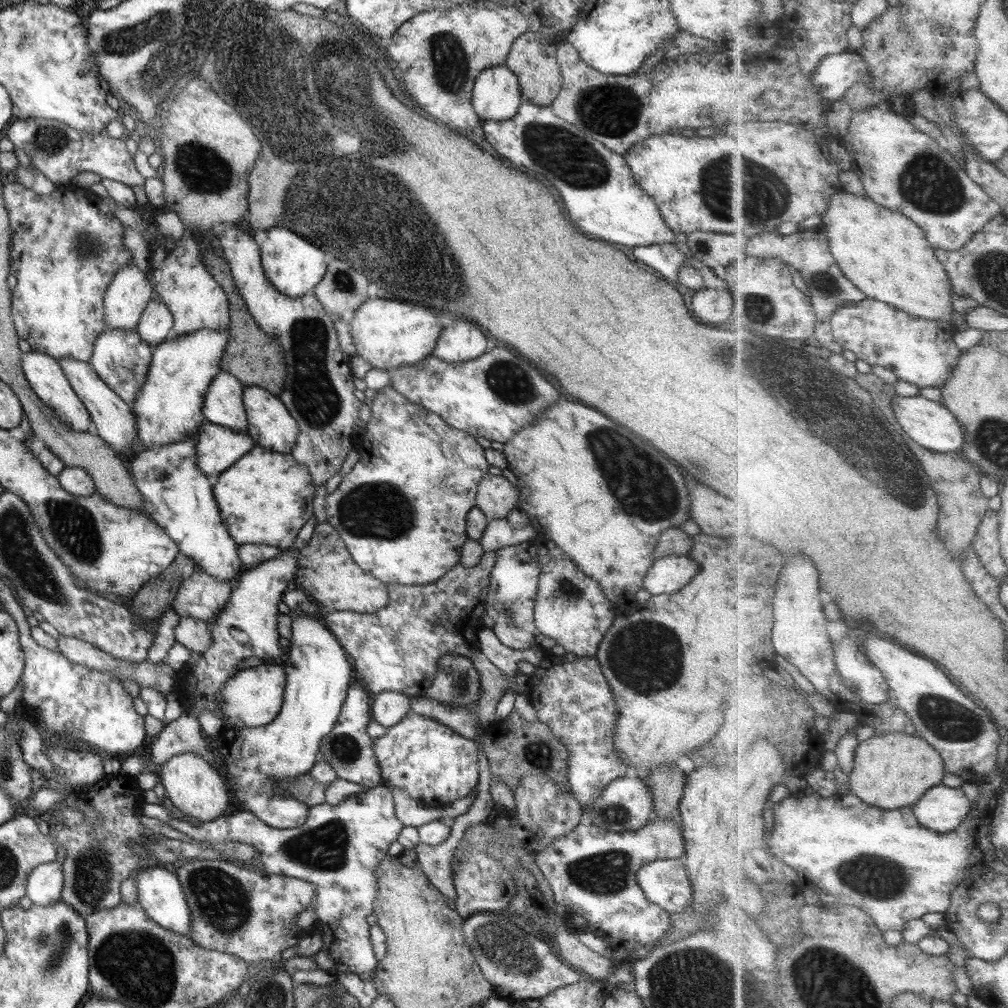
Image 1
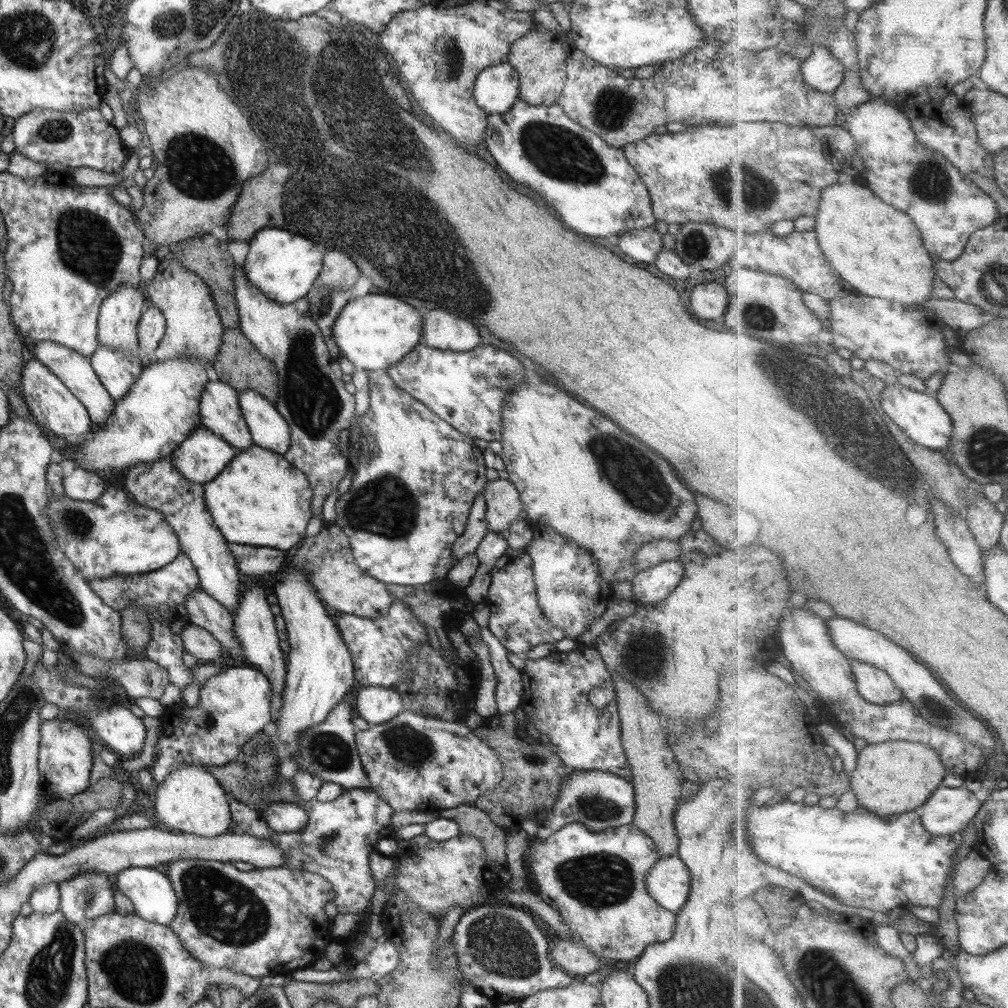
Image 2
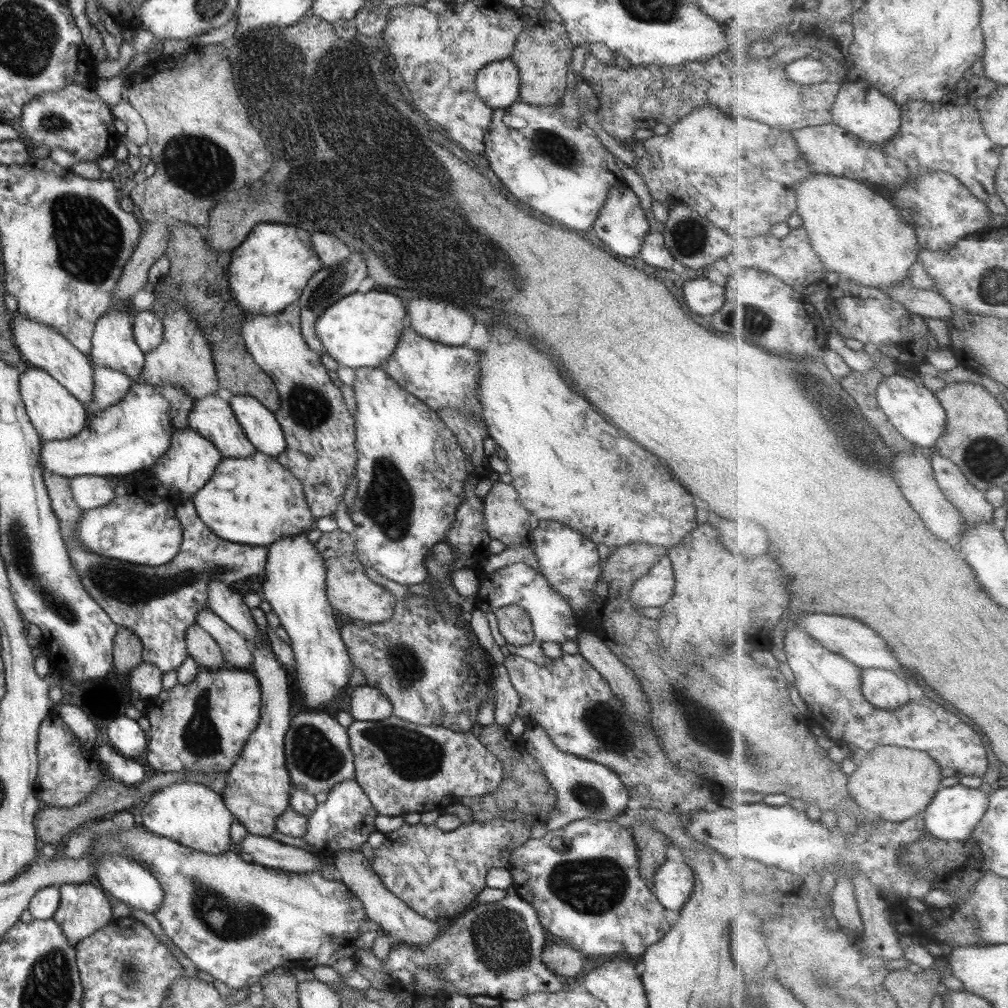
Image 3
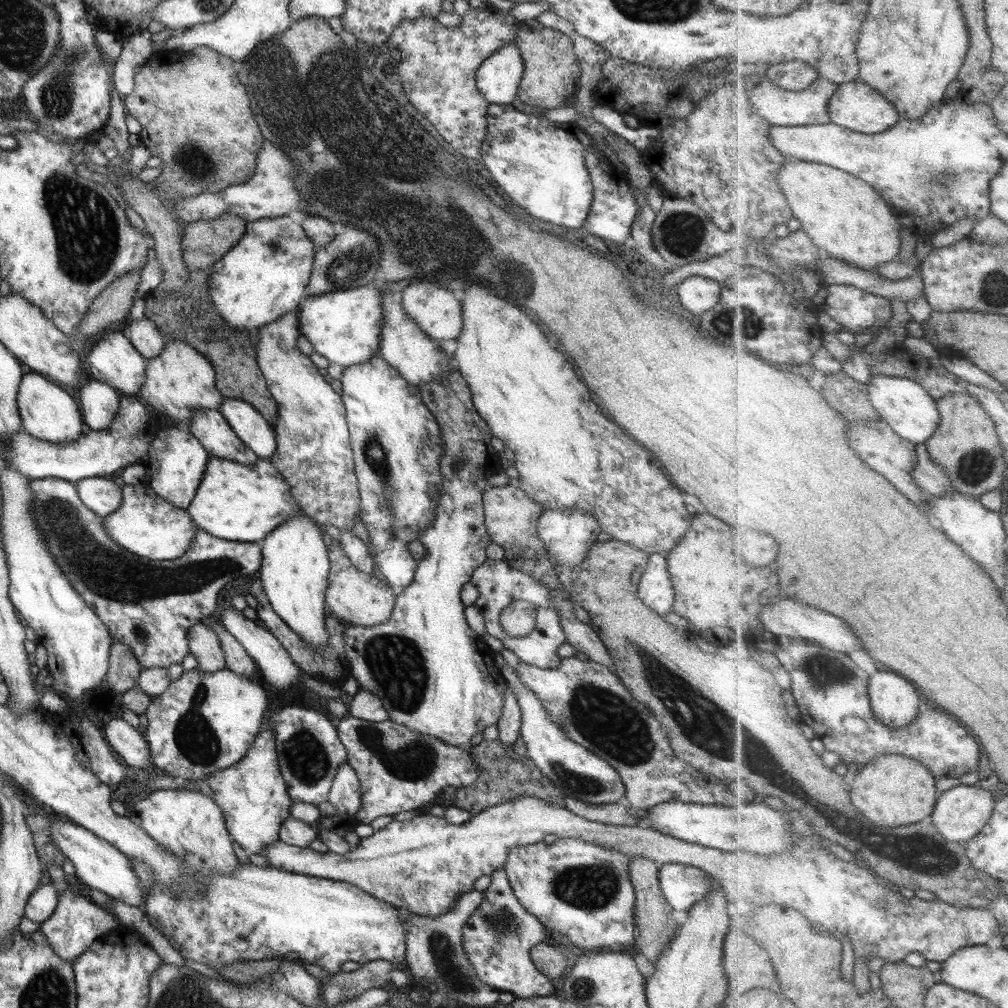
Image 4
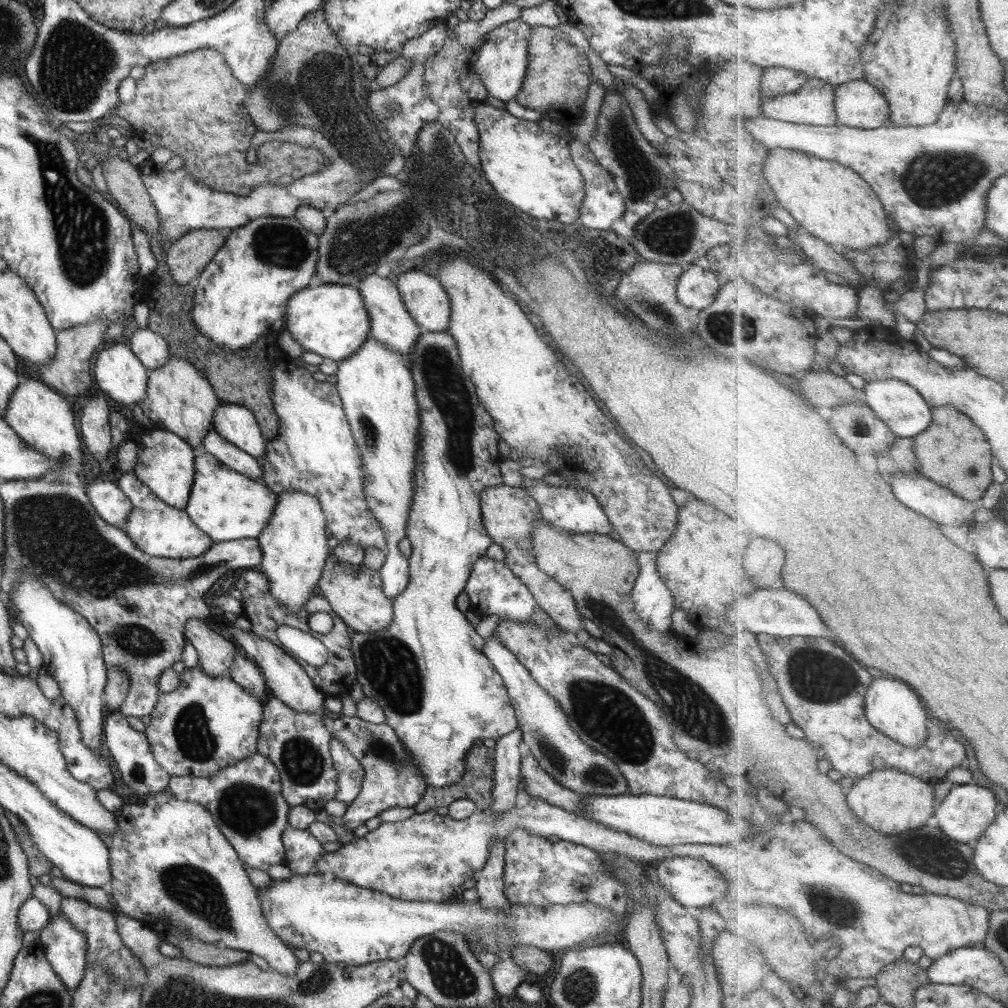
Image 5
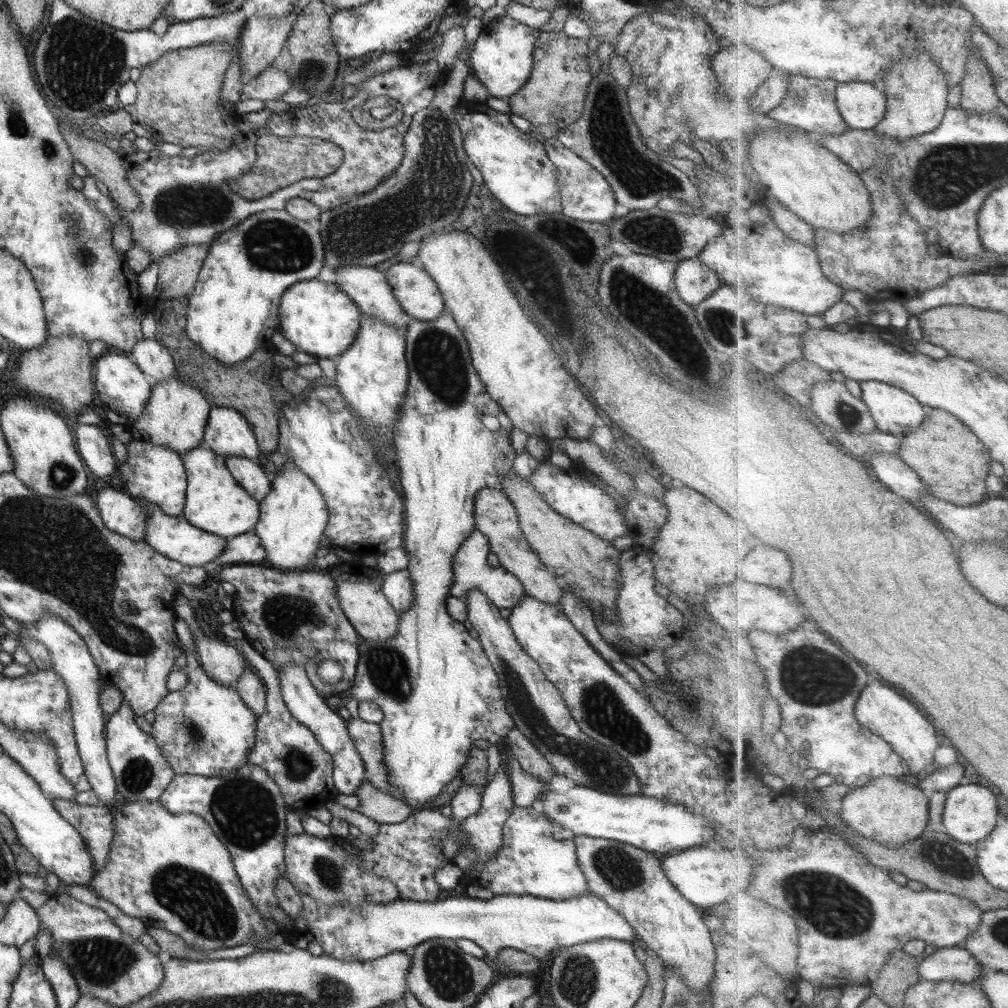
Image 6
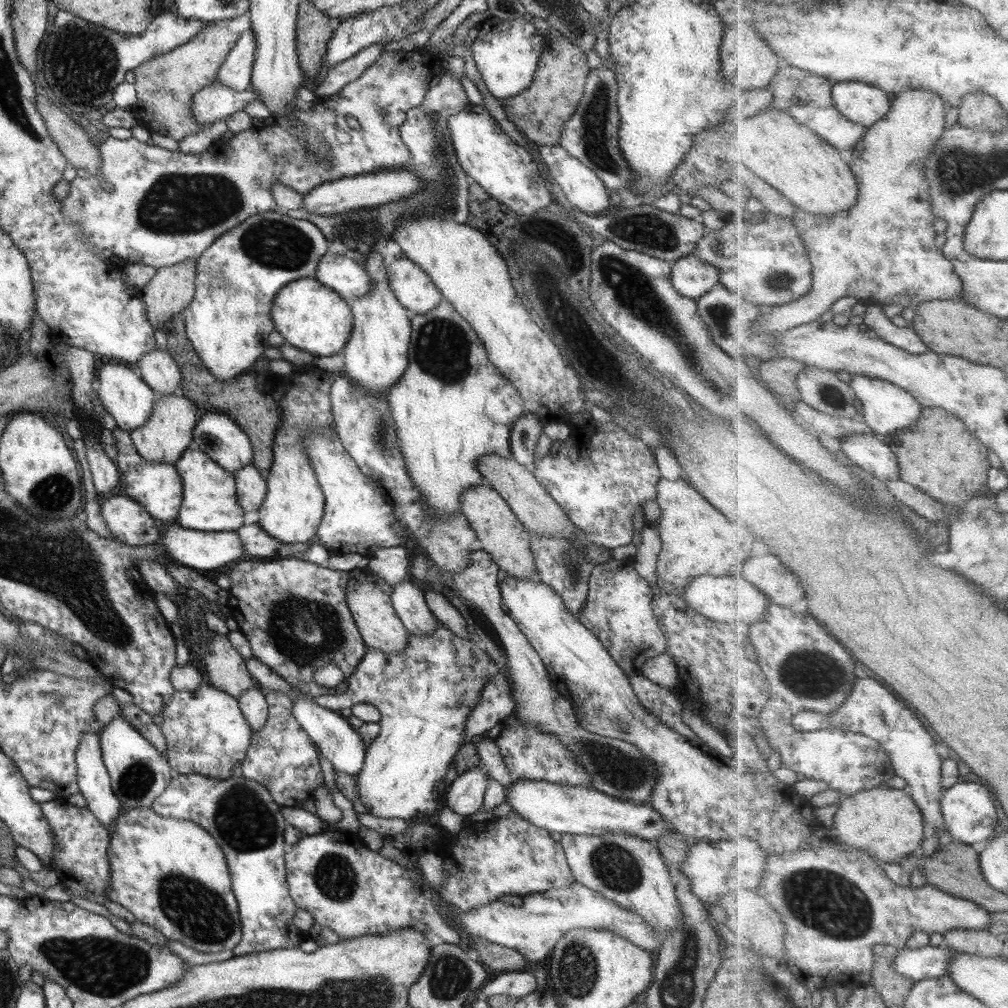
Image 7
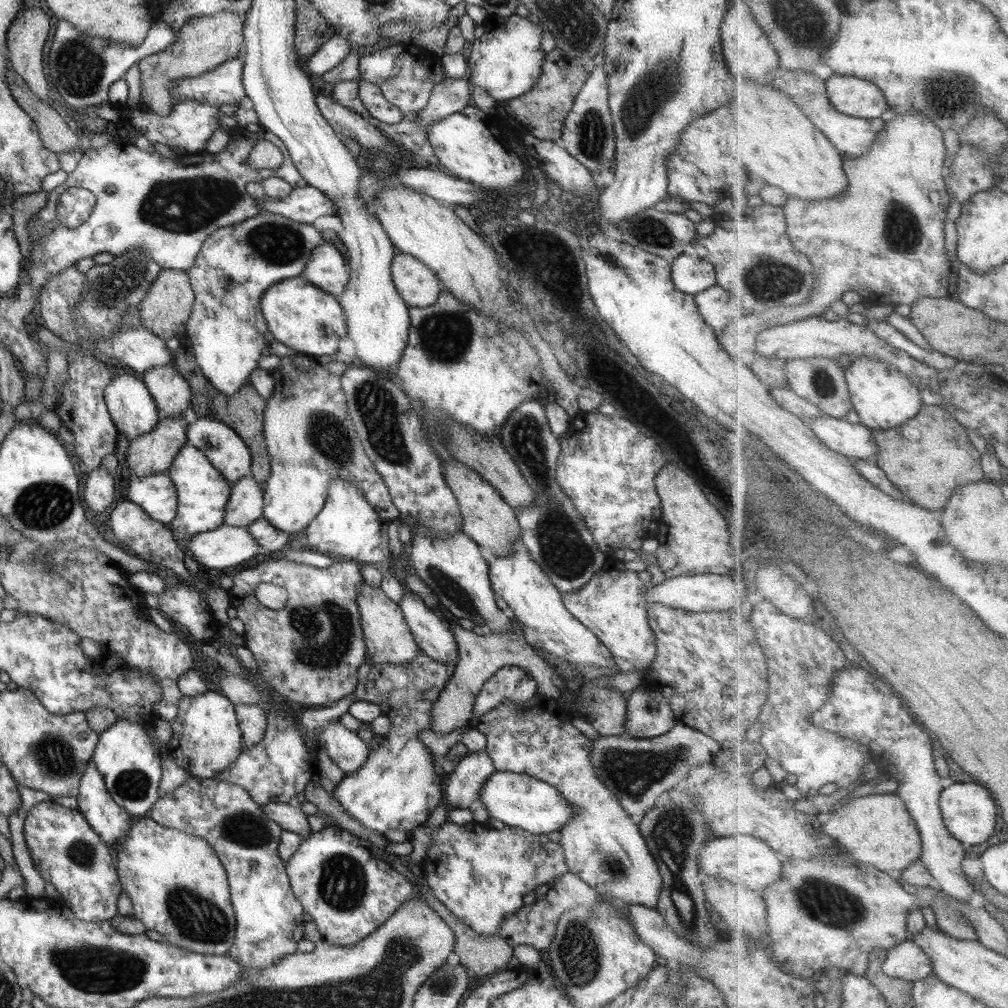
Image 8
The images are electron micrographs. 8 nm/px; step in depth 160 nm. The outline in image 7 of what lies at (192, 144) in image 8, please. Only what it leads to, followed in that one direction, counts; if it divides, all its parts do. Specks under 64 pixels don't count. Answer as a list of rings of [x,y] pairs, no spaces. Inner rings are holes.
[[[216,80],[214,83],[202,88],[200,92],[194,93],[191,112],[193,112],[193,117],[199,122],[199,124],[212,124],[223,118],[225,119],[227,116],[230,116],[235,112],[243,111],[244,107],[250,102],[250,100],[256,99],[259,99],[259,96],[251,87],[244,92],[236,92],[232,87],[226,86]]]

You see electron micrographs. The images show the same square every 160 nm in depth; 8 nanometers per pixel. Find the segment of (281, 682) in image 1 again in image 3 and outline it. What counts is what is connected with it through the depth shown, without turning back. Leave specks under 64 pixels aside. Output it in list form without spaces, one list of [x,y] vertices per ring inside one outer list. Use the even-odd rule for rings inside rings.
[[[225,667],[223,670],[201,670],[194,681],[188,684],[177,683],[171,690],[162,691],[158,696],[145,699],[146,710],[143,716],[148,718],[150,722],[150,729],[146,731],[147,736],[147,750],[146,750],[146,762],[160,772],[180,772],[183,771],[189,775],[195,775],[200,777],[204,773],[209,772],[226,772],[230,770],[234,763],[240,758],[242,749],[246,744],[246,741],[250,738],[252,731],[258,726],[261,717],[261,688],[254,674],[242,669],[234,669],[231,667]]]

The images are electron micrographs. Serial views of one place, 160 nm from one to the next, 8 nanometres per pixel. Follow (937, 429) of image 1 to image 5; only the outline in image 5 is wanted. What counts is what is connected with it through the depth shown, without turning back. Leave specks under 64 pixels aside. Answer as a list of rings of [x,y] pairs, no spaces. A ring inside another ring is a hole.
[[[897,378],[869,382],[866,385],[866,398],[867,404],[882,418],[882,421],[890,424],[898,437],[918,438],[934,425],[935,408],[928,403],[921,391],[909,382]]]

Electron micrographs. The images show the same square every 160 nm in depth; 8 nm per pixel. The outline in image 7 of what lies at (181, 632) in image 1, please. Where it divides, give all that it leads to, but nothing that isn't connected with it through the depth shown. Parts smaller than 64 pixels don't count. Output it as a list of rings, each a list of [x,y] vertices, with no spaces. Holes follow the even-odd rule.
[[[214,634],[214,641],[208,644],[204,653],[204,662],[210,684],[234,698],[238,698],[243,692],[257,686],[253,677],[248,673],[245,658],[234,648],[227,635]]]

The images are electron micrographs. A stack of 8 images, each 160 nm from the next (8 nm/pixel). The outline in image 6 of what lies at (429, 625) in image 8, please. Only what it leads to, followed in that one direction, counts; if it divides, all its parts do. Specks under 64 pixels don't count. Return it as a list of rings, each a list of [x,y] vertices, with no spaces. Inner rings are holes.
[[[406,568],[383,575],[382,594],[399,614],[408,610],[414,600],[411,574]]]

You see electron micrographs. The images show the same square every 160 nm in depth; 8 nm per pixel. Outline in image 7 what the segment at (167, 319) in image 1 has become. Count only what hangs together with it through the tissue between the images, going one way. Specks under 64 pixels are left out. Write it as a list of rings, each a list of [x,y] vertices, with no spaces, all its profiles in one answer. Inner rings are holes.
[[[166,349],[151,350],[134,367],[142,380],[162,397],[179,393],[183,376],[178,363]]]

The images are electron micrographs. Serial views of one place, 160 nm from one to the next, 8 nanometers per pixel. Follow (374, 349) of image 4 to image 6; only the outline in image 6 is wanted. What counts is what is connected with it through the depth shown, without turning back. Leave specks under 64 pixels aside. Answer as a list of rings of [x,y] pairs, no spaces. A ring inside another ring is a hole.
[[[312,279],[293,284],[279,304],[279,330],[298,351],[333,359],[342,354],[357,337],[361,310],[335,283]]]

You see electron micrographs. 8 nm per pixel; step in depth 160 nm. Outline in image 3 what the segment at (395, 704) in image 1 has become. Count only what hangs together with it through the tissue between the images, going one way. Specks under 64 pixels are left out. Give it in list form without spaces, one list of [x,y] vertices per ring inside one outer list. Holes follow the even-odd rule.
[[[366,684],[355,686],[349,694],[352,718],[377,721],[393,715],[392,703],[378,689]]]

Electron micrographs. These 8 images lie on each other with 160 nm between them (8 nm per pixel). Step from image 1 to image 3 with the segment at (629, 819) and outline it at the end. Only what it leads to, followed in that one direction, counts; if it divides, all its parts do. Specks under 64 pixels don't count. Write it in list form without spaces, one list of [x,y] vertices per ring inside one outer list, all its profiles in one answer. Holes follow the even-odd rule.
[[[526,718],[522,738],[523,742],[526,742],[526,750],[542,767],[543,774],[557,794],[555,812],[550,812],[545,824],[547,830],[560,829],[565,824],[581,818],[610,821],[628,808],[629,792],[618,774],[607,766],[562,752],[532,718]]]

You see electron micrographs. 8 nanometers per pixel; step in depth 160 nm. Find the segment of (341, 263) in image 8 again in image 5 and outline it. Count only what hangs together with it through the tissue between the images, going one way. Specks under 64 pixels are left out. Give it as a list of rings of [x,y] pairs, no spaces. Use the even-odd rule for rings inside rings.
[[[369,274],[362,277],[362,282],[357,288],[363,298],[363,306],[368,311],[370,319],[370,334],[383,342],[390,350],[404,356],[406,364],[409,366],[407,356],[412,352],[414,343],[417,342],[422,328],[412,318],[412,315],[405,307],[398,287],[388,277],[381,277],[378,274]]]

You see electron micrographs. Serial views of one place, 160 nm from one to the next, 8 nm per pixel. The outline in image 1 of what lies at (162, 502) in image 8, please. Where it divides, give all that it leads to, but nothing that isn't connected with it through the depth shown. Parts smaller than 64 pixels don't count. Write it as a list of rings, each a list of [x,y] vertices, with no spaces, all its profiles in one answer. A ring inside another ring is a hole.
[[[211,423],[196,435],[195,451],[198,469],[214,484],[217,479],[238,462],[256,444],[248,432],[238,433]]]

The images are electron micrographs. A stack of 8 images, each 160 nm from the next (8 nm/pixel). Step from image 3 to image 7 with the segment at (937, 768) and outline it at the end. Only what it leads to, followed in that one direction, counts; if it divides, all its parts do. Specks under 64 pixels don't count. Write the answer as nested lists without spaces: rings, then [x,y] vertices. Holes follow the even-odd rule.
[[[876,787],[846,796],[836,817],[839,839],[870,853],[881,862],[902,863],[911,854],[920,853],[928,824],[917,799],[907,788]]]

